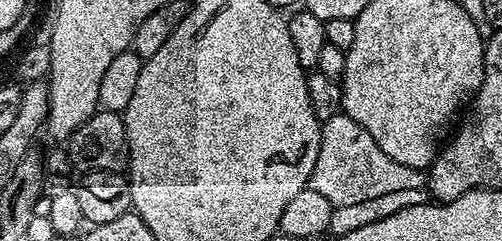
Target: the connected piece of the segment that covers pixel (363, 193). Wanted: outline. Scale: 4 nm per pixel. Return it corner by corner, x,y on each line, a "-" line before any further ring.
342,111
321,122
319,159
315,159
315,171
309,185
334,206
346,207
390,194
391,191
424,189
427,177
420,169
395,163
395,159
382,151
379,143
375,143
375,139
371,139
371,135
367,135
359,123
355,123
355,119

